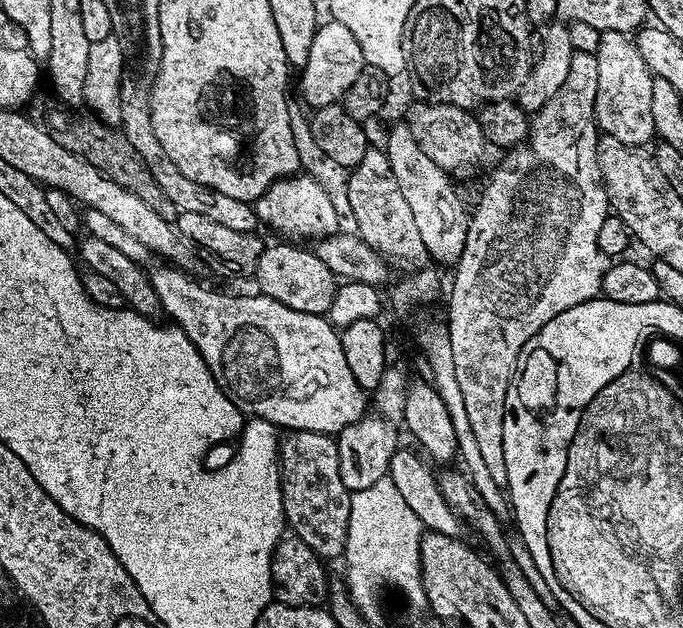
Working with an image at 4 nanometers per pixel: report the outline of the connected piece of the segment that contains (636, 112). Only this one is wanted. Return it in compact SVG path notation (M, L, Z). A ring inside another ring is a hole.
M602 30L600 45L596 50L598 62L598 94L596 102L599 111L621 132L621 137L632 142L648 142L657 135L654 116L654 86L652 71L642 62L635 43L620 31Z

